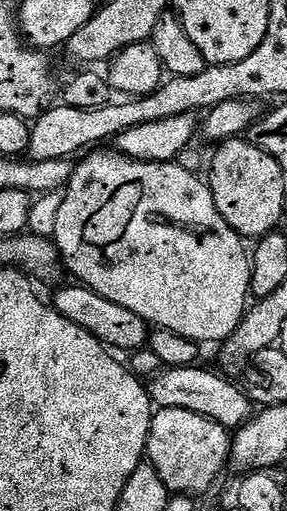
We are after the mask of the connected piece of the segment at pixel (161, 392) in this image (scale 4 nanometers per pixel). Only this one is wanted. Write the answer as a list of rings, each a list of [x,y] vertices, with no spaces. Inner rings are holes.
[[[179,366],[178,368],[162,368],[158,376],[148,381],[149,399],[158,409],[191,410],[191,414],[199,414],[203,418],[211,418],[211,422],[219,422],[219,426],[230,430],[242,428],[255,415],[255,405],[248,395],[237,384],[224,380],[217,372],[208,372],[202,366]]]

